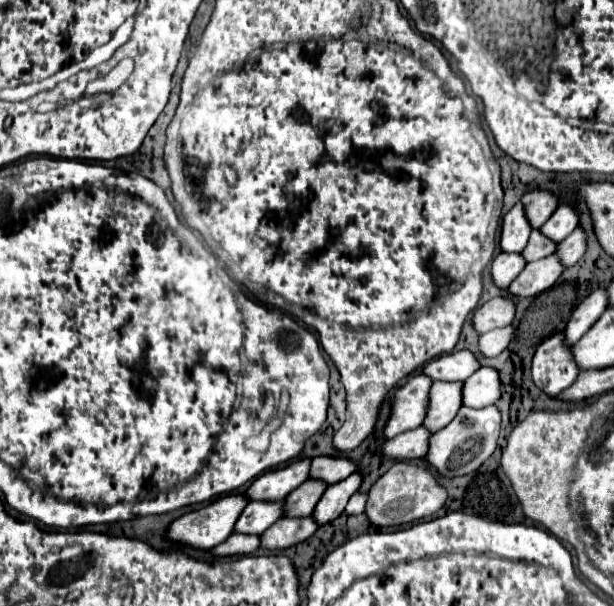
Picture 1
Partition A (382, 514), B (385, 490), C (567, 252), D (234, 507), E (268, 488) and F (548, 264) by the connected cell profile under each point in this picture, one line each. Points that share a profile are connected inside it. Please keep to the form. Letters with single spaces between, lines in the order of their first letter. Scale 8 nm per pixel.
A B
C
D
E
F

